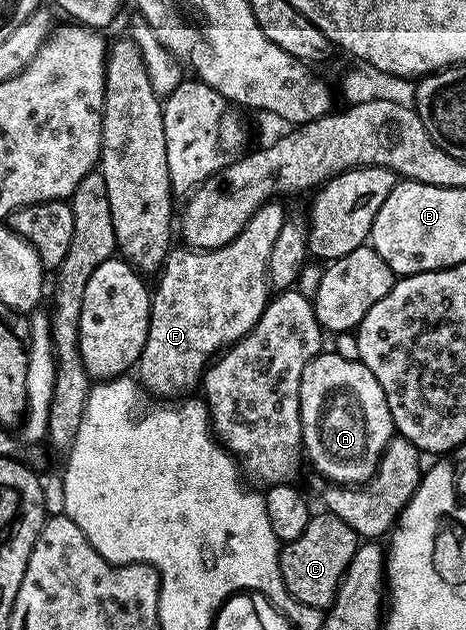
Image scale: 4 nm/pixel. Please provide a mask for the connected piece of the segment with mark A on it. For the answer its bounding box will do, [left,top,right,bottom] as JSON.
[299,353,396,485]

